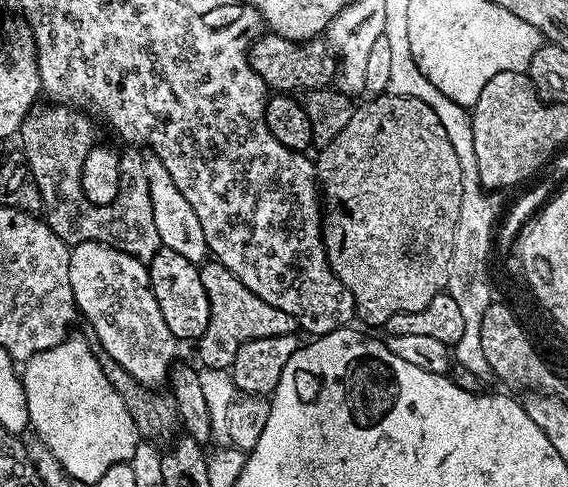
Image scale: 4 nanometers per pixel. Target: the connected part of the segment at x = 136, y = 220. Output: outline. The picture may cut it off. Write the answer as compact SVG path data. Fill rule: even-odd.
M46 104L43 110L34 108L22 122L20 139L22 150L26 153L24 162L30 167L32 176L36 176L36 185L40 187L44 221L62 242L103 242L149 264L162 246L162 241L156 232L156 220L152 220L146 158L141 154L141 149L122 150L116 177L118 195L115 193L106 206L94 206L85 198L82 187L85 158L96 146L94 126L80 110L73 105Z

